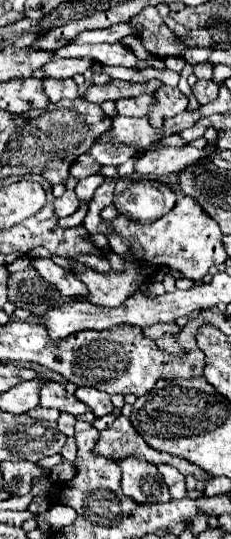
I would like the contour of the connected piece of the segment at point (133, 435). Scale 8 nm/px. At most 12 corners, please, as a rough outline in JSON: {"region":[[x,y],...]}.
{"region":[[122,415],[100,431],[94,453],[112,461],[132,455],[154,465],[174,465],[182,475],[214,479],[190,461],[150,449]]}

